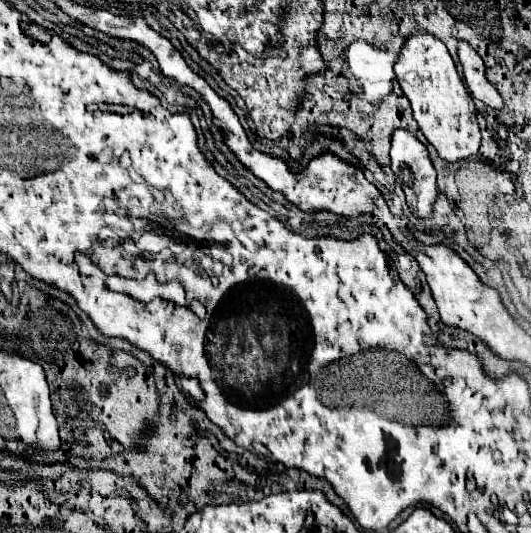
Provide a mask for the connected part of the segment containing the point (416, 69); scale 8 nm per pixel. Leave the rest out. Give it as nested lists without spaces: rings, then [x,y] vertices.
[[[416,27],[394,61],[394,73],[402,85],[404,95],[412,103],[414,119],[418,121],[420,131],[444,161],[458,163],[478,153],[480,127],[476,121],[472,95],[460,79],[446,45],[438,43],[436,35]]]

